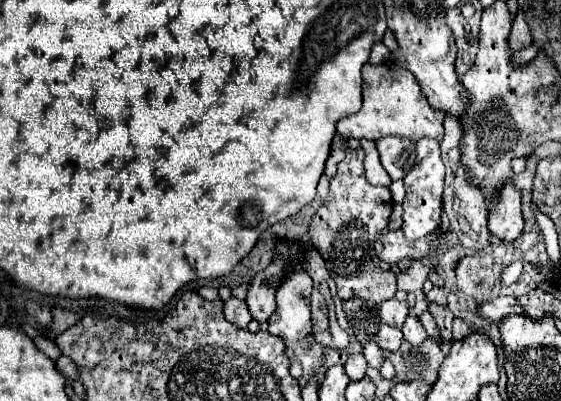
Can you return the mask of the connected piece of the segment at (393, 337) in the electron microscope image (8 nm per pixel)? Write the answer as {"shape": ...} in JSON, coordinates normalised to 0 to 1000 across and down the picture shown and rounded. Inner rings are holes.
{"shape":[[[681,810],[674,825],[674,860],[684,875],[706,875],[717,855],[717,825],[695,810]]]}

